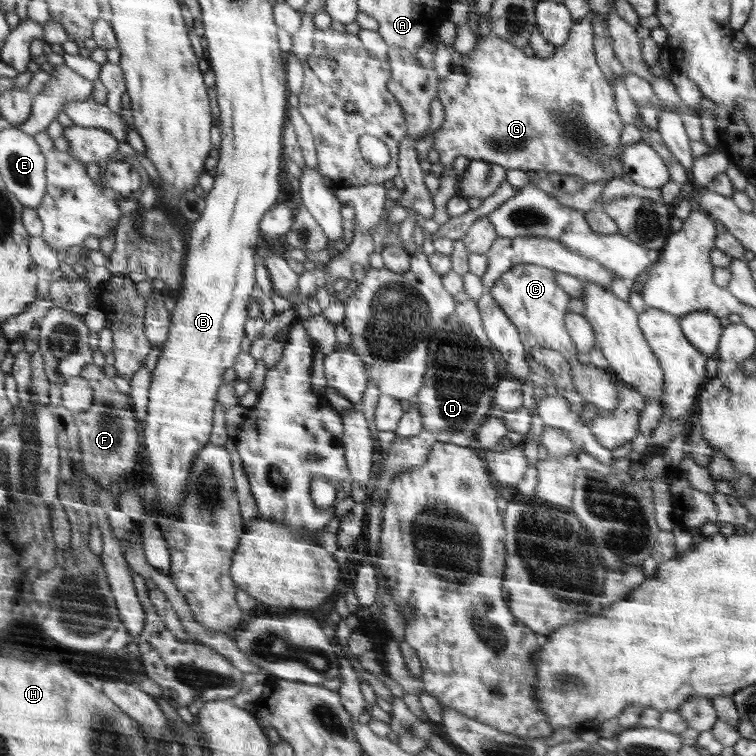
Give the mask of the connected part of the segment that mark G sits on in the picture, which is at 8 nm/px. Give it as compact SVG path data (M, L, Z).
M490 13L480 14L478 20L478 34L480 34L480 38L476 38L476 47L474 47L474 51L472 53L468 53L466 55L462 55L462 65L460 67L456 67L454 63L450 66L450 74L446 76L444 79L437 79L437 90L436 90L436 98L440 100L444 109L444 123L440 128L438 128L434 134L434 150L440 154L440 162L446 167L446 172L450 170L450 167L454 166L455 159L459 156L468 157L471 161L488 161L494 164L503 165L504 168L511 170L522 170L524 172L536 172L544 170L546 173L550 172L558 172L558 174L568 174L568 176L578 176L578 178L582 178L584 180L584 186L586 184L596 184L599 182L604 182L604 186L610 182L610 180L618 180L621 179L625 172L625 169L622 165L622 152L626 146L623 146L622 143L622 132L624 131L624 122L620 122L620 114L619 114L619 106L616 106L616 102L614 102L614 90L612 90L610 83L607 82L607 78L604 77L603 70L599 68L598 60L595 57L595 30L593 29L592 21L589 17L585 17L582 20L576 20L576 24L574 24L571 28L570 35L568 36L568 40L562 44L562 46L556 46L555 54L552 54L552 57L548 58L540 58L540 56L528 56L528 52L524 52L524 48L519 48L516 45L512 45L511 42L503 40L502 37L496 36L495 32L492 30L492 20L490 19Z

